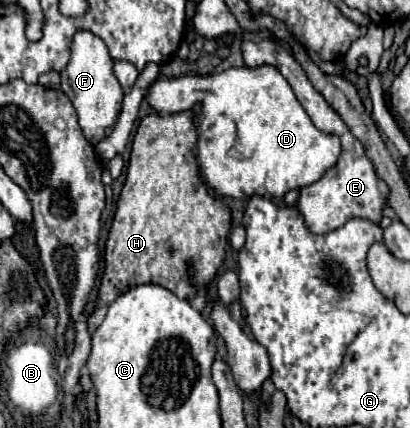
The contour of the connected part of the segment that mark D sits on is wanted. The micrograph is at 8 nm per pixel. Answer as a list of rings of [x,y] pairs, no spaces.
[[[263,64],[257,68],[229,68],[207,78],[199,78],[199,75],[186,75],[171,80],[157,78],[147,86],[145,100],[155,112],[170,114],[201,104],[197,160],[207,184],[219,196],[251,198],[253,194],[259,194],[269,198],[283,197],[293,188],[303,188],[317,182],[323,172],[337,162],[341,152],[339,138],[315,128],[315,124],[295,98],[291,86],[275,66]]]

